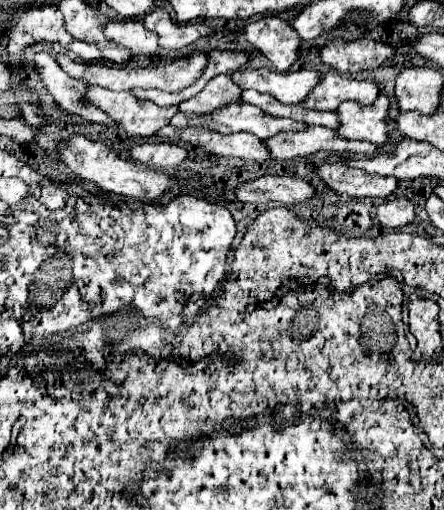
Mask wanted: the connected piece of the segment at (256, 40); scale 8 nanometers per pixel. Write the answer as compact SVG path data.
M262 17L248 23L244 37L254 49L262 51L278 71L286 71L296 61L300 37L296 37L296 31L280 17Z

